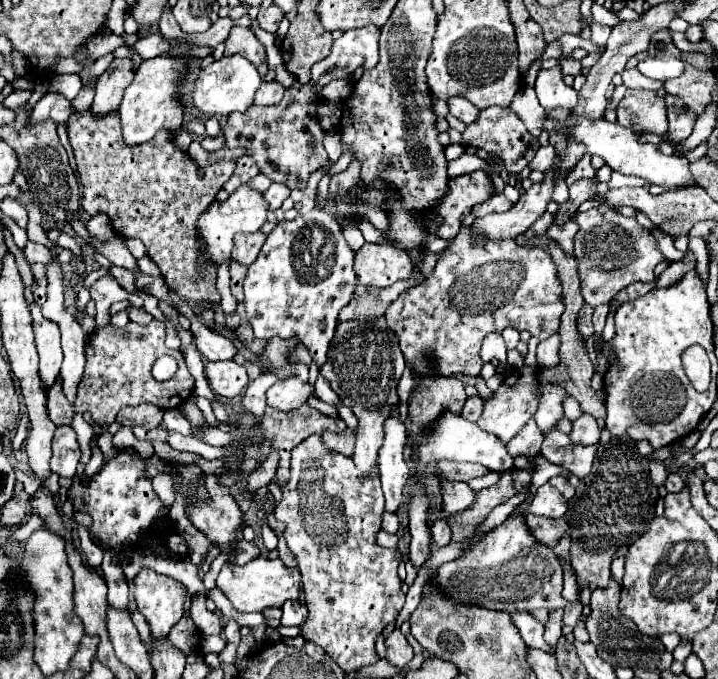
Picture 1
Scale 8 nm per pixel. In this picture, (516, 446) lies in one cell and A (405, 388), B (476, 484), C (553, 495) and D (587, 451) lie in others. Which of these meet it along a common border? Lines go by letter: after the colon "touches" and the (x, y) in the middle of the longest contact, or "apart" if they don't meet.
A: apart
B: apart
C: apart
D: touches (541, 443)

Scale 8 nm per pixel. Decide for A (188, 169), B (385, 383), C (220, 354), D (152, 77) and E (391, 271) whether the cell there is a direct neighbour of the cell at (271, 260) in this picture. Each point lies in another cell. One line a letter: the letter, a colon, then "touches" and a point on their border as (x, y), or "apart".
A: apart
B: touches (329, 343)
C: apart
D: apart
E: touches (354, 270)

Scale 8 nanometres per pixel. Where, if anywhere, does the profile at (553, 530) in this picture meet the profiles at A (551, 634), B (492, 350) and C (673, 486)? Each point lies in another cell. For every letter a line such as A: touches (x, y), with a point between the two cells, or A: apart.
A: apart
B: apart
C: apart

